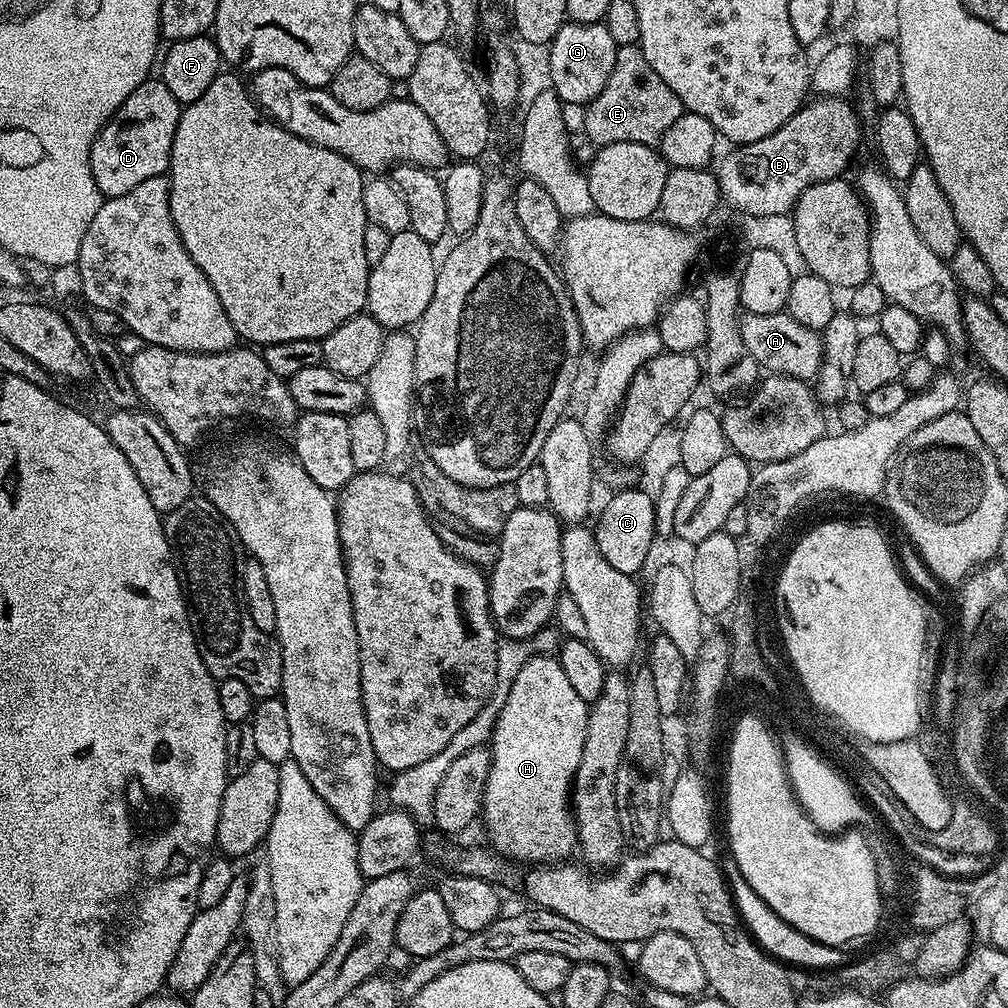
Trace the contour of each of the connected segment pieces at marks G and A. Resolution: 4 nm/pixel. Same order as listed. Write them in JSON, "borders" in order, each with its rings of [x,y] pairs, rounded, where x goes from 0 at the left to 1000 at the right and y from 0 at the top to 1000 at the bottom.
{"borders":[[[[561,22],[544,45],[547,88],[560,103],[581,105],[586,99],[593,97],[593,93],[597,93],[601,77],[605,77],[605,69],[609,69],[612,47],[609,38],[605,38],[605,30],[601,30],[597,22],[594,24]]],[[[780,308],[768,312],[738,310],[734,315],[734,326],[740,347],[748,351],[748,359],[752,359],[759,370],[787,373],[799,379],[809,378],[817,358],[817,338],[811,326],[788,319]]]]}

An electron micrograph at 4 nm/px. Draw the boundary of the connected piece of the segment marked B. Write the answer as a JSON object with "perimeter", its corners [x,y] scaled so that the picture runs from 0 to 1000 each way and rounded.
{"perimeter":[[[832,95],[806,98],[794,106],[775,127],[768,129],[768,133],[747,143],[736,143],[725,148],[727,151],[715,161],[714,167],[709,168],[710,185],[719,203],[731,206],[739,215],[785,211],[790,205],[790,198],[804,184],[838,174],[841,162],[849,153],[849,146],[853,147],[855,143],[854,123],[849,109],[840,98]]]}

